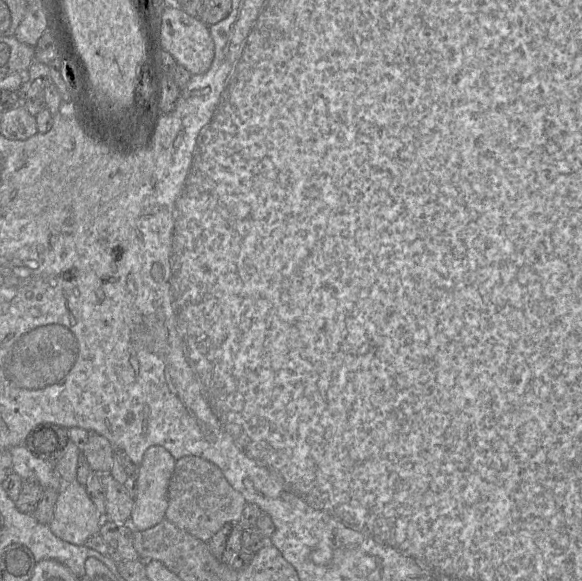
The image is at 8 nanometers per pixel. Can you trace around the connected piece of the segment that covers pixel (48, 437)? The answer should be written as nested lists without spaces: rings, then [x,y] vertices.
[[[41,423],[28,434],[25,446],[34,456],[55,469],[70,440],[68,430],[56,424]]]

